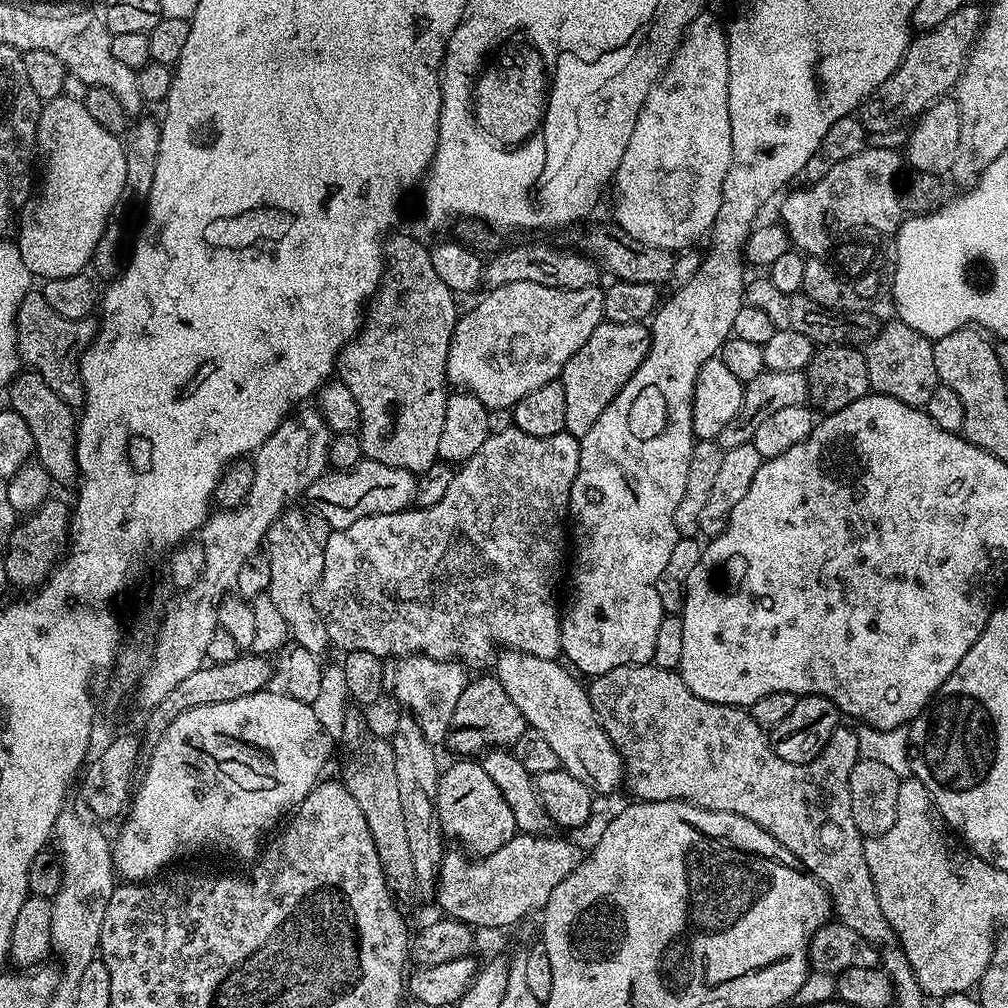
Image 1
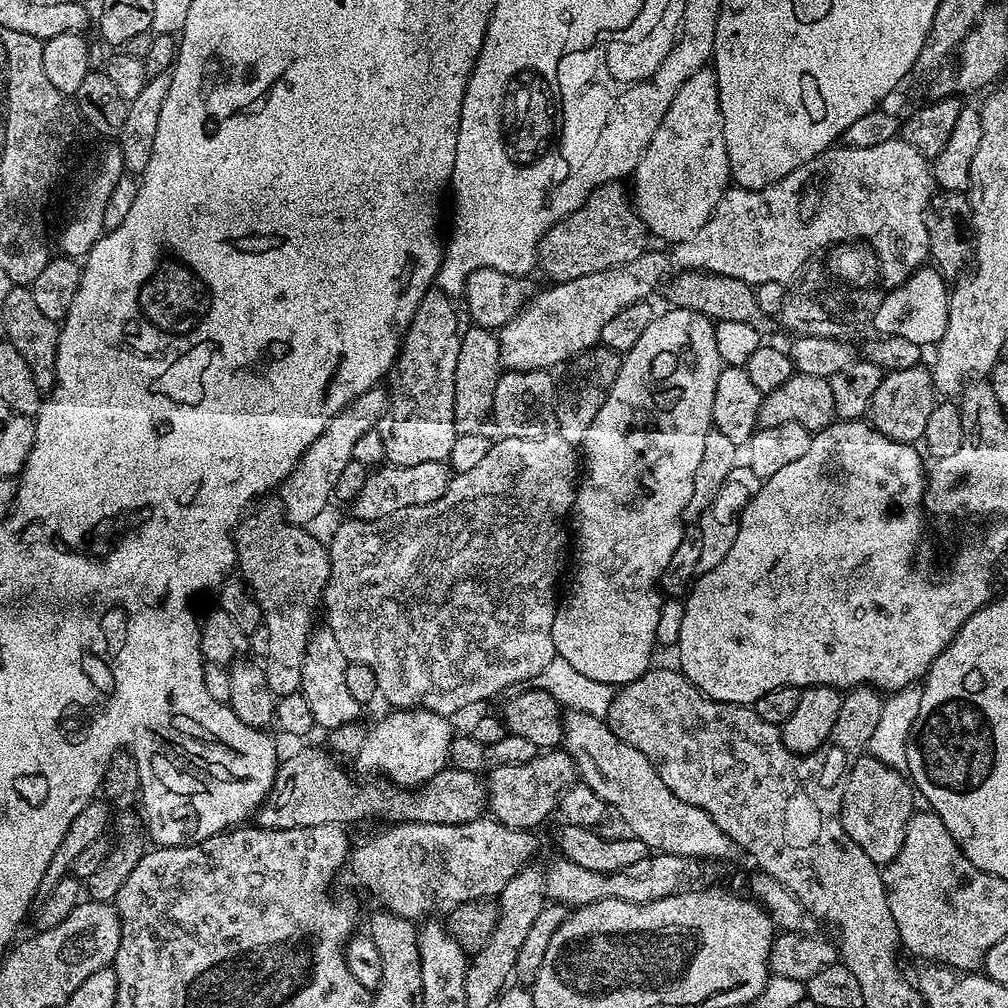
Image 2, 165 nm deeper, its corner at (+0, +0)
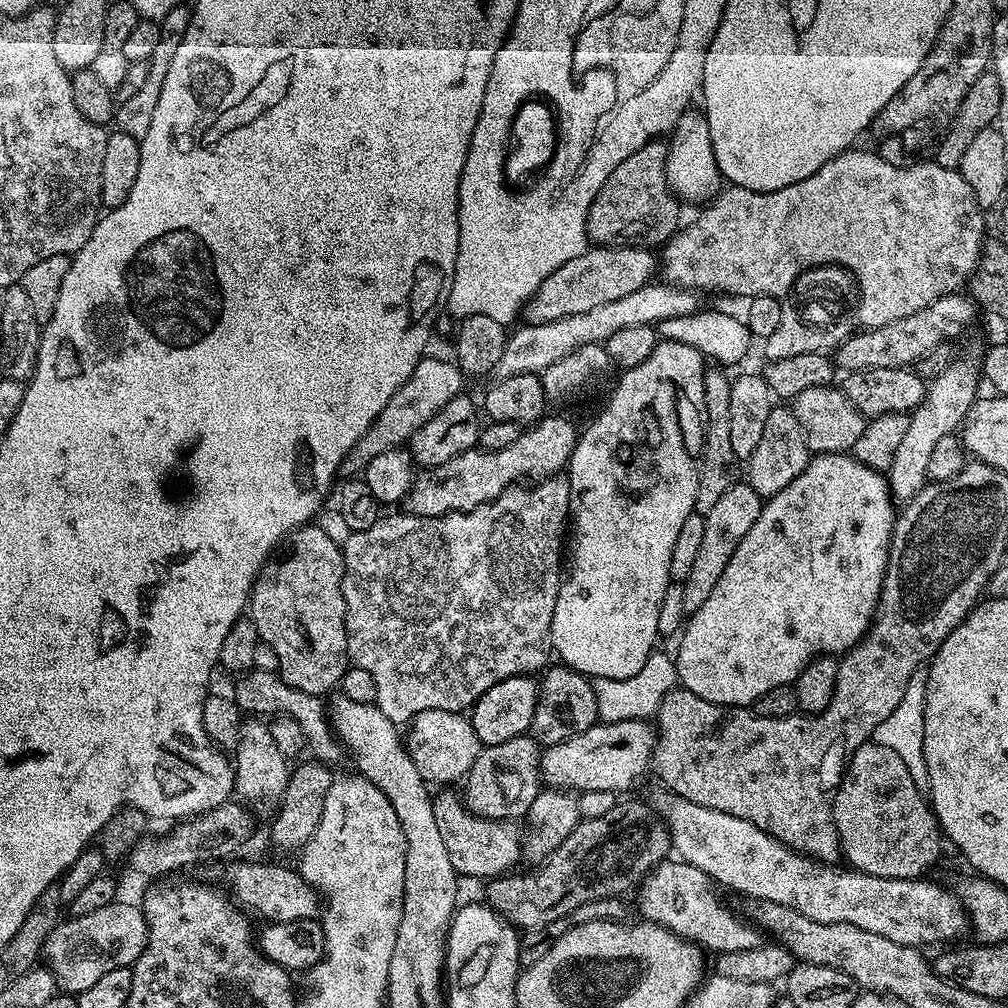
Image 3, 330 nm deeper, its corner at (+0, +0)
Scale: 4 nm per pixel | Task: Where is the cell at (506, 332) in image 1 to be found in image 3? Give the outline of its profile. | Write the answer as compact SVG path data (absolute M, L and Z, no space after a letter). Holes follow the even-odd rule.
M849 150L838 154L822 170L818 170L810 178L802 178L802 182L786 186L777 192L755 192L745 188L728 186L717 195L716 199L707 206L699 209L700 217L683 225L676 235L663 245L662 248L662 280L663 283L673 284L676 288L703 292L725 292L728 296L775 296L783 298L794 286L794 282L807 268L823 268L825 266L839 266L851 272L858 289L858 304L861 309L868 308L868 312L861 311L858 316L859 323L864 328L877 328L890 326L890 322L898 322L902 318L910 318L918 310L930 306L935 300L950 296L961 291L960 288L971 281L977 271L986 239L984 233L984 216L980 203L974 198L974 190L962 178L962 174L955 168L947 168L935 162L929 164L916 164L909 162L905 168L890 166L875 151L856 152Z

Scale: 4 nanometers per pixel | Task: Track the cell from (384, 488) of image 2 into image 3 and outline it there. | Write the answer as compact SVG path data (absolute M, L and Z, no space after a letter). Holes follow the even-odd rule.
M545 415L539 422L521 431L516 441L506 446L506 450L464 452L461 456L450 458L450 462L442 462L442 466L427 469L426 474L420 474L424 476L417 475L402 501L403 511L410 516L445 516L451 512L469 512L489 504L507 488L521 482L539 482L563 473L577 439L578 428L566 417Z

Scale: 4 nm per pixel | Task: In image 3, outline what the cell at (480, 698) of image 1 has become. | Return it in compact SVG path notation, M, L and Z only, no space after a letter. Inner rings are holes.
M549 667L538 680L540 693L534 710L530 735L541 746L566 742L590 730L590 726L598 720L598 703L595 701L592 680L584 673L576 672L570 667L555 667Z

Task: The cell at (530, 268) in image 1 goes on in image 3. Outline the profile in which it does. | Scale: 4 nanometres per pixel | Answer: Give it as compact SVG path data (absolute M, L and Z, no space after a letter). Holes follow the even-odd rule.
M655 139L635 150L598 190L588 211L588 239L606 248L659 249L676 235L681 227L681 201L666 178L668 145Z

